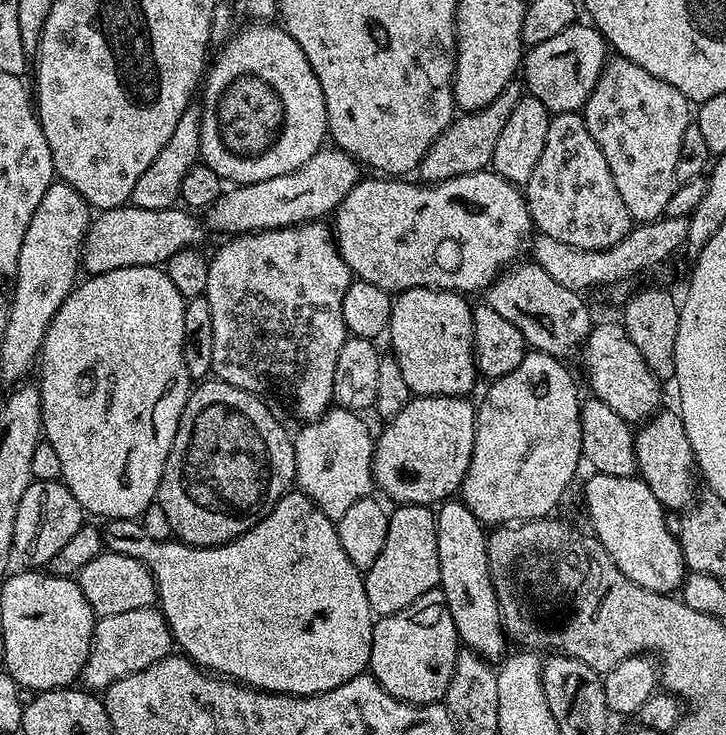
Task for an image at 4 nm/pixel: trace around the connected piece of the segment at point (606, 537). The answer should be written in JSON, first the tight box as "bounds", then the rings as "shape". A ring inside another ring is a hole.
{"bounds":[584,472,686,594],"shape":[[[596,472],[584,484],[584,504],[588,507],[588,520],[592,523],[595,539],[600,541],[600,547],[608,552],[608,557],[615,562],[618,570],[630,578],[630,582],[638,582],[646,590],[672,594],[684,582],[686,565],[680,549],[680,541],[670,530],[666,530],[665,508],[650,494],[650,486],[636,476],[615,476]]]}

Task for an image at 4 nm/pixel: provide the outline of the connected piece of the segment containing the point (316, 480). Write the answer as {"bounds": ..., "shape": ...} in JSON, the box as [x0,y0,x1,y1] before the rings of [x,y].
{"bounds":[292,407,374,521],"shape":[[[331,407],[323,416],[303,425],[300,433],[292,436],[294,462],[296,463],[295,487],[305,492],[316,503],[326,518],[338,521],[346,509],[362,498],[372,496],[372,450],[374,432],[368,429],[363,415],[345,408]]]}

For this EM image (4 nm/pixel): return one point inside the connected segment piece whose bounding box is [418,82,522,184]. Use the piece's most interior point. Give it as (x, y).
(467, 146)

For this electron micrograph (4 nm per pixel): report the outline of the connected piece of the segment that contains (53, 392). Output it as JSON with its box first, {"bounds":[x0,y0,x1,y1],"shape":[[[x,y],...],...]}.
{"bounds":[38,266,194,520],"shape":[[[130,266],[103,272],[97,276],[81,279],[73,287],[72,292],[62,302],[58,314],[50,322],[44,335],[38,357],[40,368],[40,427],[43,439],[54,446],[62,465],[60,480],[78,498],[89,517],[104,516],[109,520],[134,520],[154,503],[156,491],[162,482],[162,470],[166,466],[166,458],[170,454],[170,446],[174,446],[174,434],[178,434],[178,422],[182,418],[182,410],[188,401],[188,394],[194,382],[186,374],[186,362],[182,362],[184,349],[184,306],[186,297],[178,294],[178,286],[170,282],[167,271],[160,266]]]}

